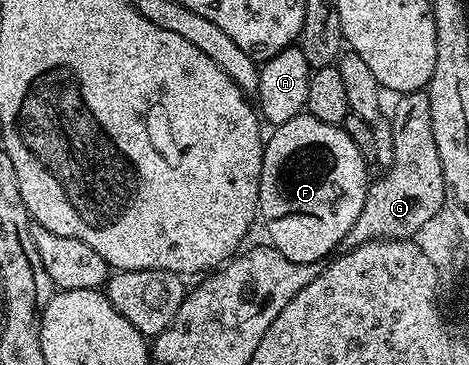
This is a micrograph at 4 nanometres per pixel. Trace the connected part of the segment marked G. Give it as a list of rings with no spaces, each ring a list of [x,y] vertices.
[[[429,91],[404,92],[397,97],[392,112],[393,147],[395,158],[390,168],[381,173],[378,181],[369,185],[364,210],[360,210],[360,218],[348,230],[344,244],[347,249],[356,248],[369,240],[401,240],[413,237],[420,226],[440,211],[447,198],[444,170],[440,166],[440,150],[436,150],[436,138],[432,134],[432,106]]]

